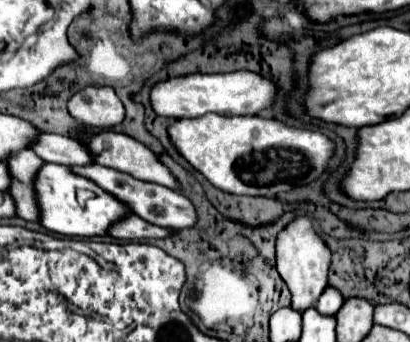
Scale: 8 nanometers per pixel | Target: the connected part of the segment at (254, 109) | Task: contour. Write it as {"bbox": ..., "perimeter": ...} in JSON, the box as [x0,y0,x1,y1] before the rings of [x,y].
{"bbox":[149,71,277,119],"perimeter":[[[235,71],[235,73],[219,73],[219,75],[193,73],[193,75],[159,81],[151,87],[149,99],[151,99],[151,109],[157,115],[169,119],[181,119],[181,117],[201,117],[205,113],[259,115],[261,111],[271,107],[275,95],[277,95],[277,87],[271,79],[251,71]]]}

